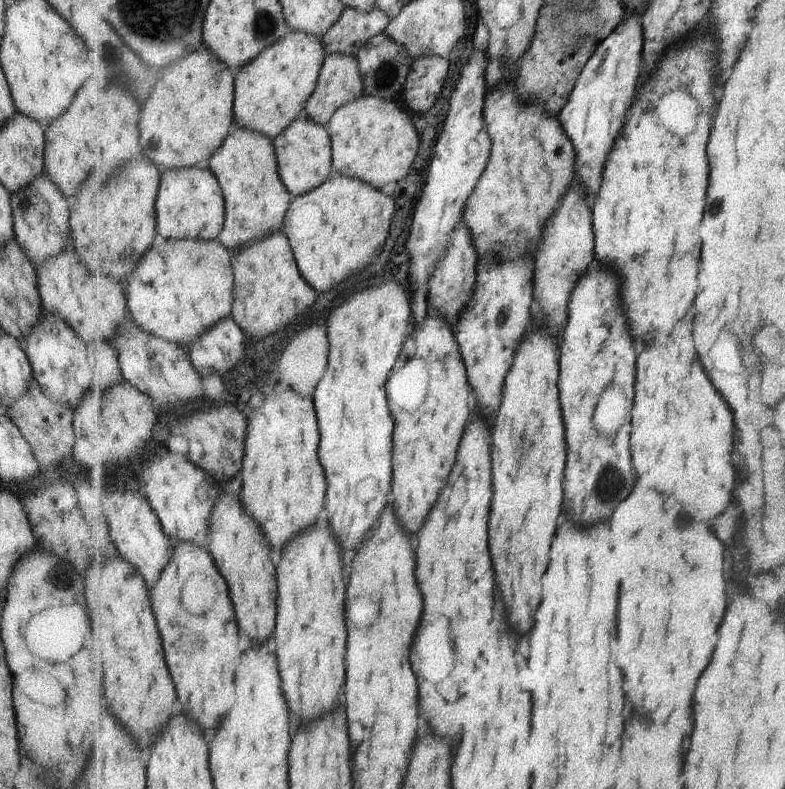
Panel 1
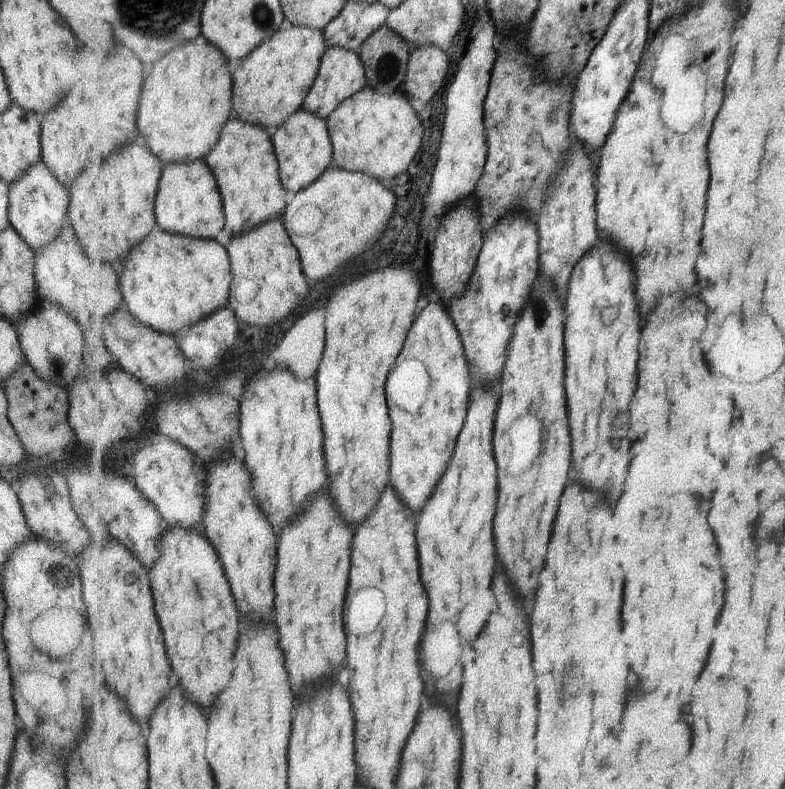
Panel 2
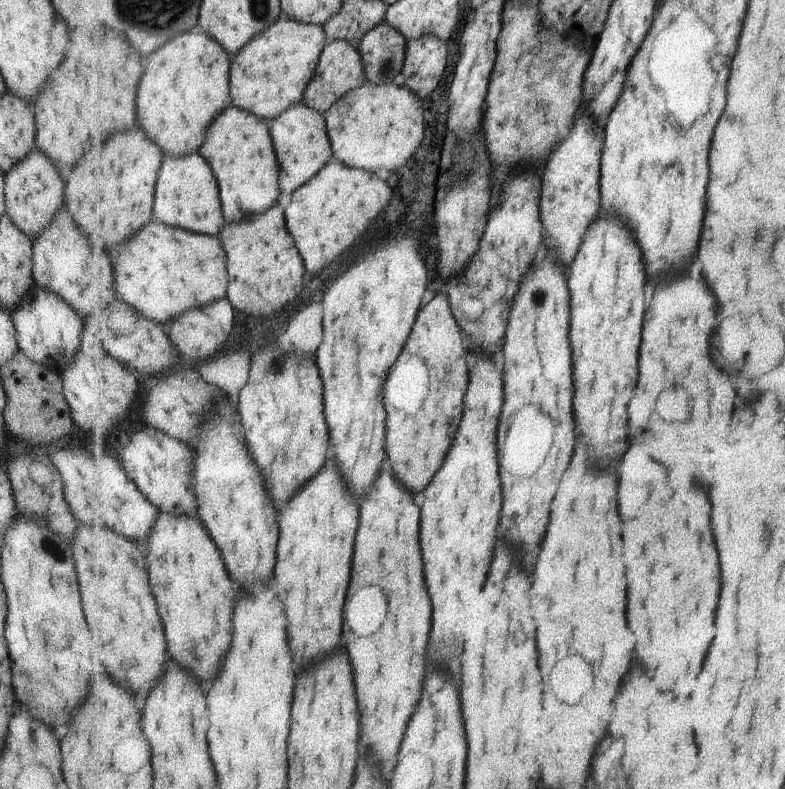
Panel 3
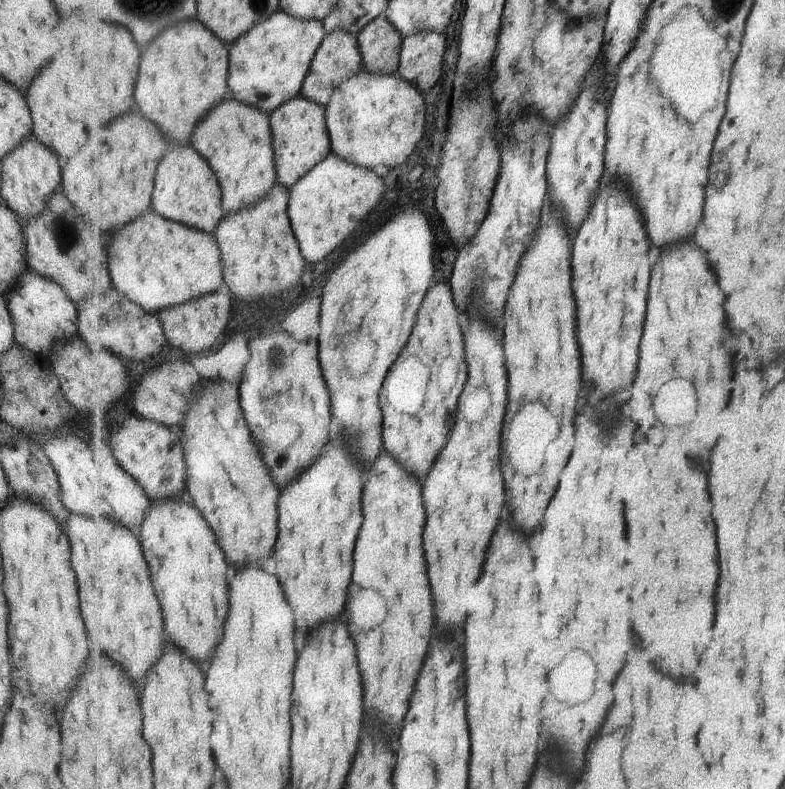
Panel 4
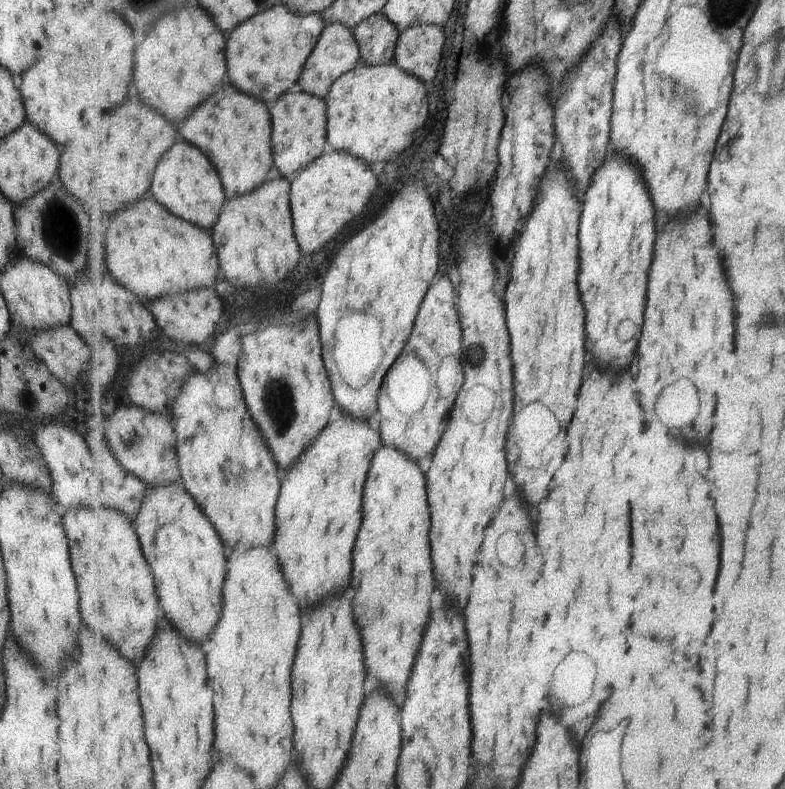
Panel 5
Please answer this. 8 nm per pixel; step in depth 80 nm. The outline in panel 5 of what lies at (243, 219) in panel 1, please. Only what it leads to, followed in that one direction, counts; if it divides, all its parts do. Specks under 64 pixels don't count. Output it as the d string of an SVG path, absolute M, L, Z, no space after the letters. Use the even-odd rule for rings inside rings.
M231 84L205 104L201 104L189 120L179 126L181 138L199 146L203 154L219 166L219 174L223 178L223 186L227 186L227 198L243 196L269 180L269 172L273 168L273 130L271 106L261 104L259 100L245 96L231 88Z

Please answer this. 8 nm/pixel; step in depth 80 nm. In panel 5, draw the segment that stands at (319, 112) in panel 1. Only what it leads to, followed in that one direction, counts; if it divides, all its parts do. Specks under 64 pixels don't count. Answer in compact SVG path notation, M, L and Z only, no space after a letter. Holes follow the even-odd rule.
M343 23L326 25L318 45L306 62L306 68L302 72L298 88L325 101L330 96L331 87L335 82L344 74L354 71L361 63L362 54L354 31Z

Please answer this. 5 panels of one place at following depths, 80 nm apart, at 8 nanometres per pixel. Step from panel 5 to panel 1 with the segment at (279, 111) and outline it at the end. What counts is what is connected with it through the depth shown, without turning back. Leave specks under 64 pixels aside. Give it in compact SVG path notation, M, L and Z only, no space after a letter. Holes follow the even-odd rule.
M305 115L295 119L293 124L275 139L274 147L278 155L279 174L282 175L287 190L295 196L303 196L315 190L336 172L329 130Z

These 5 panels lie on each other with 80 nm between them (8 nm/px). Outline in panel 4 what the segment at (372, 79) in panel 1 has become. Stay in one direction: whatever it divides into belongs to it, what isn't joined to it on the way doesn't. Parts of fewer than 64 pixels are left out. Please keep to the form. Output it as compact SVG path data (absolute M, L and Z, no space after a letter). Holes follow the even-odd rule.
M385 16L367 25L357 36L364 70L381 75L398 74L404 37Z

